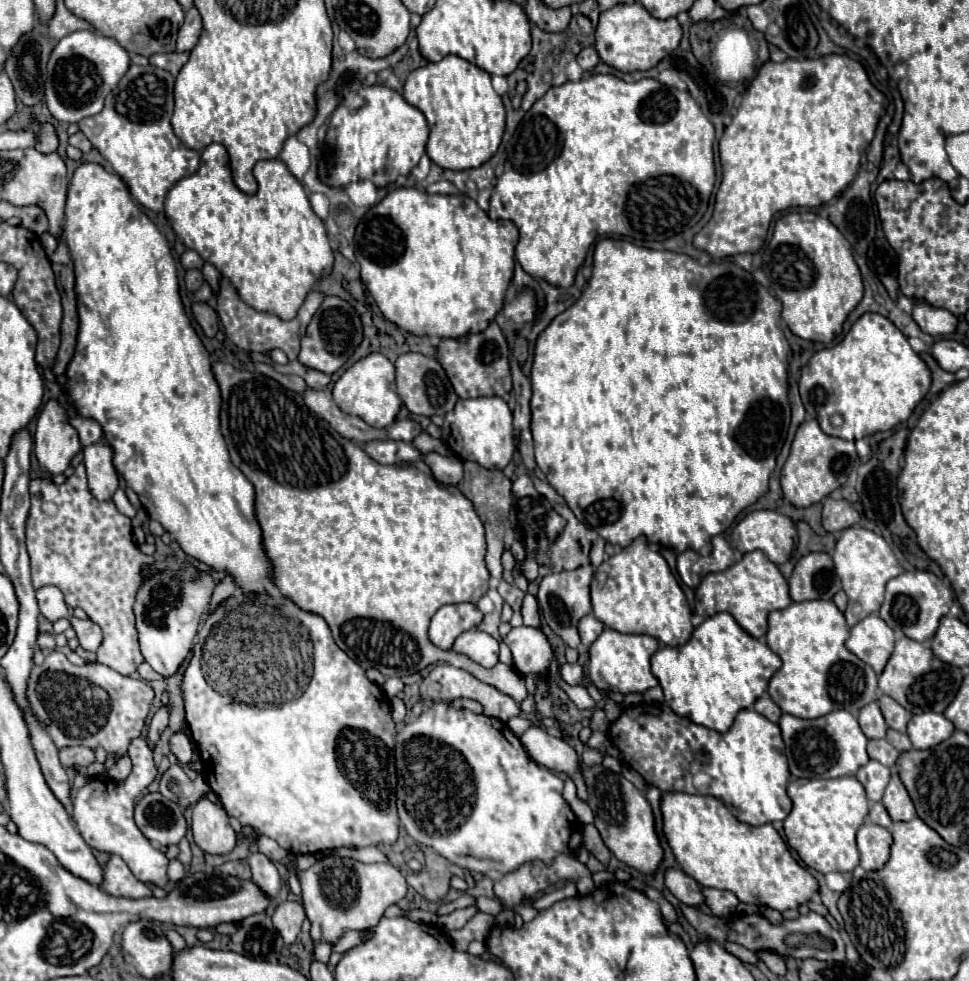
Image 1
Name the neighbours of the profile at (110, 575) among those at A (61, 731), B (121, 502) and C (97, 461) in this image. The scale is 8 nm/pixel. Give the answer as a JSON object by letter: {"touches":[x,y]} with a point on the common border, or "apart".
{"A":{"touches":[114,669]},"B":{"touches":[120,512]},"C":{"touches":[88,487]}}

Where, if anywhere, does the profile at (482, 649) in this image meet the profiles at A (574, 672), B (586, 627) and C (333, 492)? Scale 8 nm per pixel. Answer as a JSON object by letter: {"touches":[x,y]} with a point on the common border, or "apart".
{"A":"apart","B":"apart","C":{"touches":[473,661]}}

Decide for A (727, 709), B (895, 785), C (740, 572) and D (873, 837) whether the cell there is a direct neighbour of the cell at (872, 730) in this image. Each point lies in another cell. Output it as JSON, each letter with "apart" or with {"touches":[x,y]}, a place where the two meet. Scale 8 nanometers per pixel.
{"A":"apart","B":"apart","C":"apart","D":"apart"}

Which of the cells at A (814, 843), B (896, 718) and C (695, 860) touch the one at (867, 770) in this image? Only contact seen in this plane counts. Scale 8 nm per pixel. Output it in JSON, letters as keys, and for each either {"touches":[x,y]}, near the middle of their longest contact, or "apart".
{"A":{"touches":[863,788]},"B":"apart","C":"apart"}

